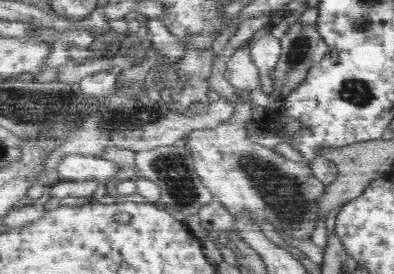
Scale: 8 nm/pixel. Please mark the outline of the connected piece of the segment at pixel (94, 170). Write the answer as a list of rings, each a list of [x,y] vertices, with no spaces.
[[[65,154],[56,167],[58,174],[63,177],[65,181],[89,181],[97,180],[97,185],[107,184],[113,178],[116,178],[117,172],[121,169],[118,165],[115,165],[112,161],[101,159],[93,156],[83,156],[79,154]]]

